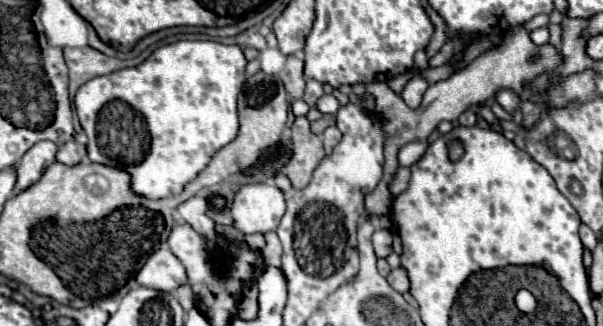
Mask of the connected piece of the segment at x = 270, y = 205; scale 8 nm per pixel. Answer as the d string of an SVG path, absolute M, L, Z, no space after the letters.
M267 182L245 184L235 194L229 214L243 234L265 234L275 230L285 214L285 196L277 186Z

